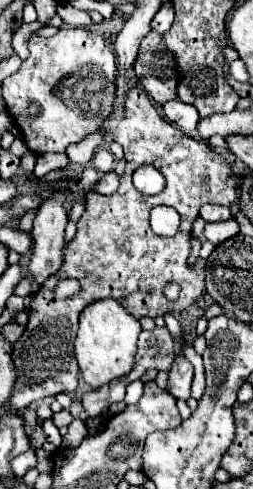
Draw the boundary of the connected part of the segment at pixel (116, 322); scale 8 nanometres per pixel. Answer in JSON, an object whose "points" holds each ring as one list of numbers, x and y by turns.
{"points":[[97,300,89,304,79,318,79,330,75,338,75,356,83,380,91,388,101,388,119,376,125,376,133,368,133,352,137,350,137,336,141,332,139,320,135,320,119,302]]}

